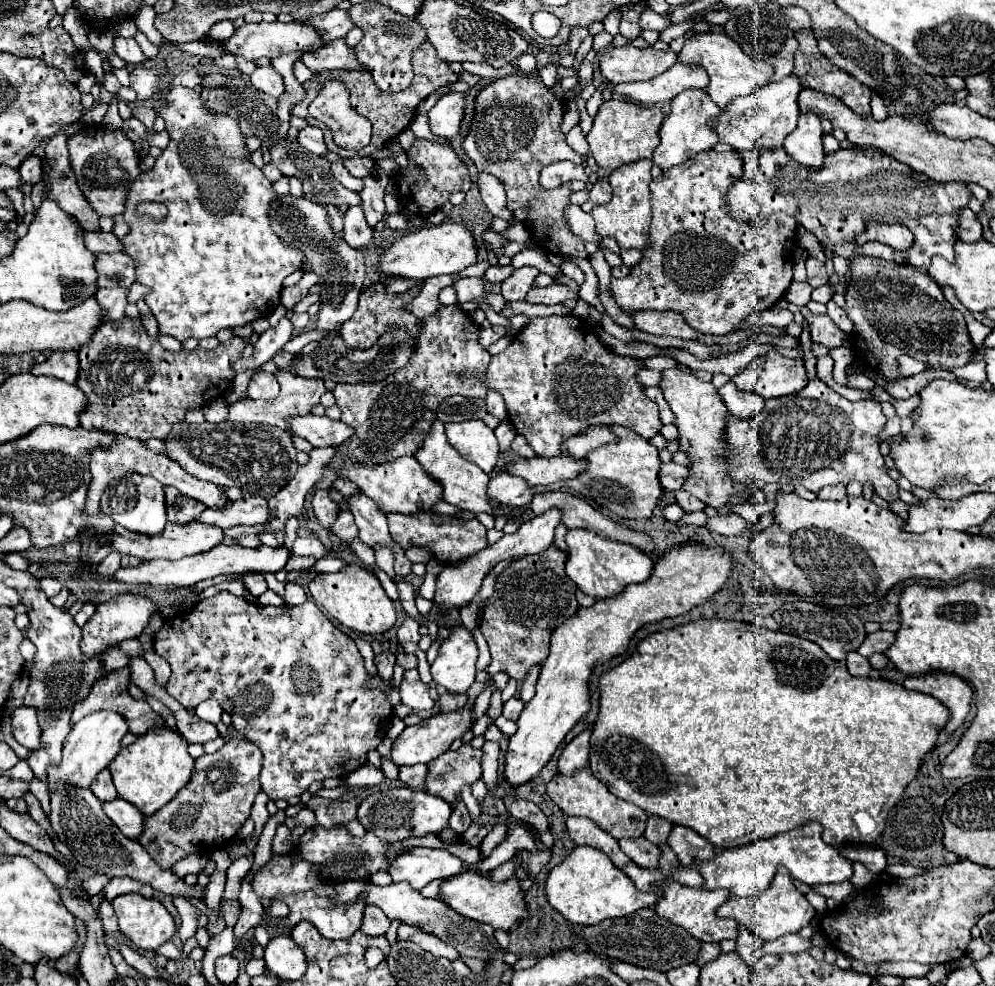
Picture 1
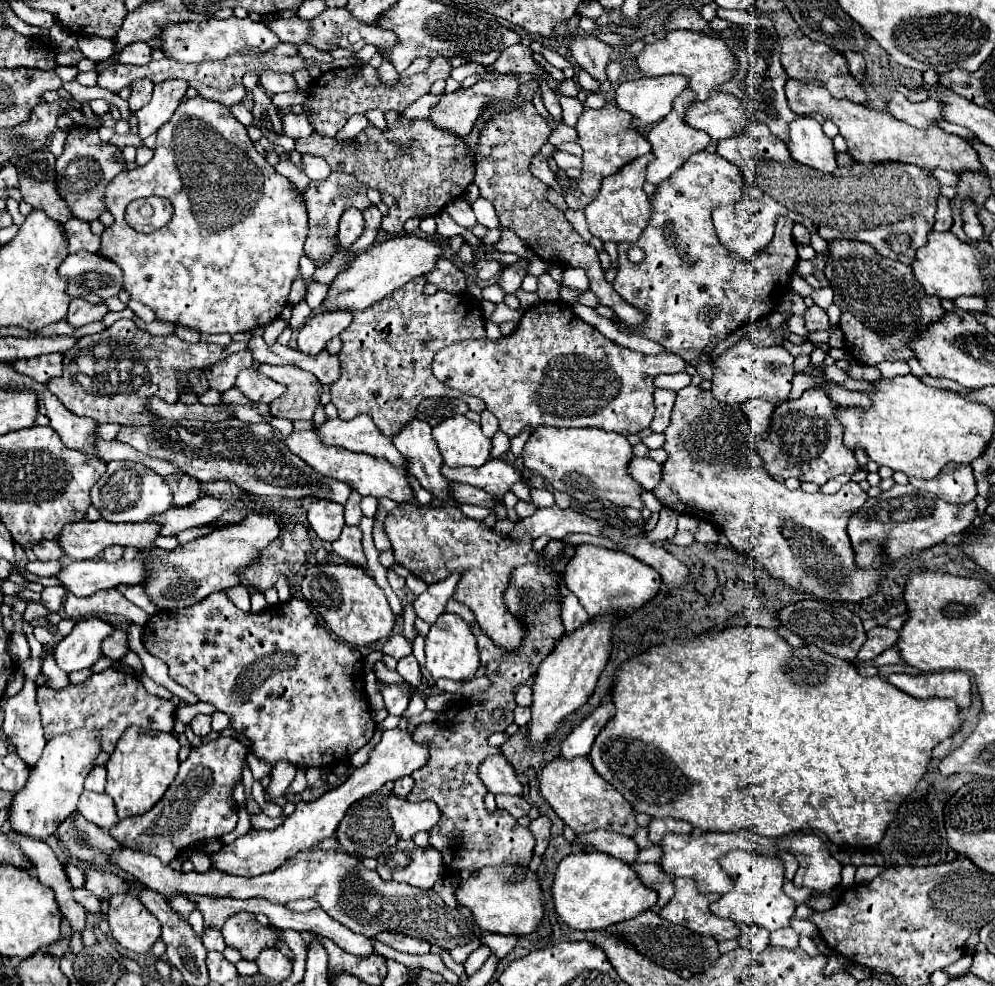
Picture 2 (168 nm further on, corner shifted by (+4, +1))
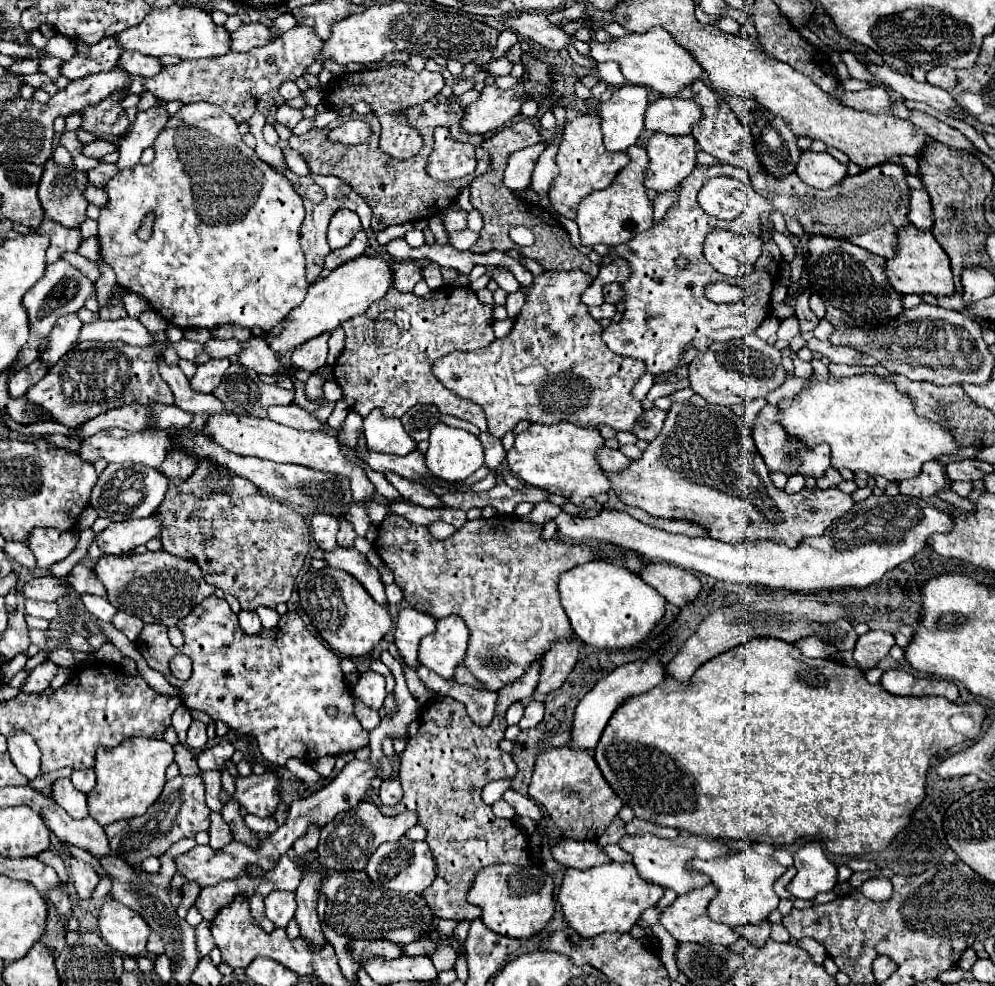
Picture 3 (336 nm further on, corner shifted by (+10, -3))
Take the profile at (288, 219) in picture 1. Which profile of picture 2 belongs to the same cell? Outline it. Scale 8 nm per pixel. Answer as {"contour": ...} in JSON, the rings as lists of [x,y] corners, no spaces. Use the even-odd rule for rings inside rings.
{"contour":[[[327,312],[327,314],[315,314],[307,320],[307,324],[299,330],[297,346],[301,352],[309,356],[317,356],[325,350],[327,342],[333,336],[339,336],[349,324],[353,314],[349,312]]]}

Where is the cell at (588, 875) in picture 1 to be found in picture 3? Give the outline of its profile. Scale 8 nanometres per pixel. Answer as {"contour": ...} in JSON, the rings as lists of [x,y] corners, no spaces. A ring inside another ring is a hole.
{"contour":[[[601,864],[587,870],[567,868],[561,888],[559,888],[559,904],[563,908],[563,916],[567,924],[583,938],[593,938],[603,932],[629,932],[641,914],[655,906],[663,896],[663,888],[647,882],[639,876],[633,864]]]}

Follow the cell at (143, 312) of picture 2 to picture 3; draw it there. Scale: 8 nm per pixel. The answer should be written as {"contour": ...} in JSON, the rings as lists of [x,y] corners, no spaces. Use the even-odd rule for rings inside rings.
{"contour":[[[145,310],[139,316],[139,322],[149,330],[149,332],[161,332],[167,328],[167,320],[161,318],[155,310]]]}

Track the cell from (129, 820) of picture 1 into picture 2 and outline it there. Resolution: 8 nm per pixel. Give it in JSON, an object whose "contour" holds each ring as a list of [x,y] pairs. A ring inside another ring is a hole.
{"contour":[[[87,790],[79,798],[77,812],[103,830],[109,830],[119,820],[115,812],[115,804],[111,798],[107,798],[107,794],[97,794],[97,792],[87,792]]]}

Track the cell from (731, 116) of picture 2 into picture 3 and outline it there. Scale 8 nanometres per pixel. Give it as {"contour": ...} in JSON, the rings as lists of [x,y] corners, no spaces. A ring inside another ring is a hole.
{"contour":[[[663,96],[649,104],[645,112],[645,128],[663,134],[691,134],[693,126],[703,118],[695,100]]]}

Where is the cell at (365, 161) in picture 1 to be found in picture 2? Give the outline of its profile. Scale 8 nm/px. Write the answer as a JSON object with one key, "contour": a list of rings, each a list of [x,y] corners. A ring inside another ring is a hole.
{"contour":[[[385,112],[385,120],[387,120],[387,128],[379,130],[373,124],[367,126],[365,130],[361,130],[355,136],[357,148],[355,144],[345,144],[345,142],[335,142],[335,138],[327,138],[327,136],[319,136],[317,132],[313,132],[307,138],[301,138],[299,142],[295,142],[297,152],[301,154],[315,154],[327,160],[327,164],[331,166],[331,170],[345,170],[349,174],[355,174],[359,178],[359,182],[367,182],[371,188],[381,192],[381,200],[387,204],[389,214],[383,216],[381,228],[389,234],[399,234],[403,232],[403,224],[409,218],[427,218],[427,216],[435,216],[437,212],[441,212],[451,200],[459,198],[467,186],[473,182],[473,172],[475,172],[475,162],[467,152],[467,144],[461,136],[451,134],[447,130],[439,130],[429,118],[419,118],[419,120],[407,120],[397,112]],[[403,148],[413,148],[411,154],[405,154]]]}

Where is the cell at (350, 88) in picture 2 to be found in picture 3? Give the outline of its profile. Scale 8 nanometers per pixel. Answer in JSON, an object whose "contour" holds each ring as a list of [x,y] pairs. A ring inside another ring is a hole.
{"contour":[[[393,62],[393,66],[385,70],[361,70],[353,74],[345,72],[341,76],[335,76],[325,88],[323,104],[327,104],[337,116],[341,116],[343,106],[353,106],[355,102],[367,102],[375,116],[383,116],[383,114],[393,114],[403,108],[427,102],[435,98],[443,86],[445,80],[441,72],[427,72],[427,70],[413,72],[403,68],[401,62]]]}

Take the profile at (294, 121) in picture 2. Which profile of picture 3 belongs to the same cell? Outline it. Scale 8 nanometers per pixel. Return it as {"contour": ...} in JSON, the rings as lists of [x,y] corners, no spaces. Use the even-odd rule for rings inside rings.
{"contour":[[[279,106],[279,108],[277,108],[275,118],[277,118],[277,122],[279,122],[279,124],[283,124],[283,126],[287,126],[287,128],[295,128],[295,124],[303,120],[303,114],[301,114],[299,110],[295,110],[295,108]]]}

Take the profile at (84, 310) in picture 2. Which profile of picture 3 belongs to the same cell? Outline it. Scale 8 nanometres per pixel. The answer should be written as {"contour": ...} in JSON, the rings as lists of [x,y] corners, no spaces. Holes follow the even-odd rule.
{"contour":[[[77,312],[59,316],[53,330],[51,330],[51,334],[47,336],[49,338],[49,348],[39,358],[51,368],[67,350],[73,348],[73,342],[77,340],[77,334],[79,334],[81,326],[83,324],[81,324]]]}

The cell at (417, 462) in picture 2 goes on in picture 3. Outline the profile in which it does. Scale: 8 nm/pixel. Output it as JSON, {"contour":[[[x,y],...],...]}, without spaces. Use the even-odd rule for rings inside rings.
{"contour":[[[371,410],[371,414],[363,420],[363,432],[375,450],[407,456],[417,450],[417,442],[405,432],[399,418],[389,418],[381,414],[381,410]]]}

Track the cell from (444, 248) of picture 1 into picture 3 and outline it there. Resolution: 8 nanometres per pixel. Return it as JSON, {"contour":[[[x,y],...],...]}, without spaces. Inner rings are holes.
{"contour":[[[363,254],[355,260],[345,262],[339,268],[335,268],[327,278],[311,284],[301,306],[297,306],[297,310],[293,310],[287,316],[285,330],[281,332],[281,336],[271,338],[265,332],[265,338],[267,338],[269,346],[273,346],[273,350],[277,350],[277,352],[293,350],[293,348],[301,346],[303,342],[307,342],[307,340],[311,340],[323,332],[335,330],[337,326],[341,326],[349,318],[363,316],[373,302],[381,300],[387,294],[387,290],[391,286],[393,286],[393,270],[391,270],[389,260],[385,256]]]}

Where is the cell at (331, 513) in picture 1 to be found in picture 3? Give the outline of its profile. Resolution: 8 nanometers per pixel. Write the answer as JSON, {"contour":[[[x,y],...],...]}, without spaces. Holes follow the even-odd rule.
{"contour":[[[315,514],[311,518],[311,532],[321,550],[333,550],[333,546],[337,546],[335,540],[337,530],[339,530],[339,520],[331,514]]]}

